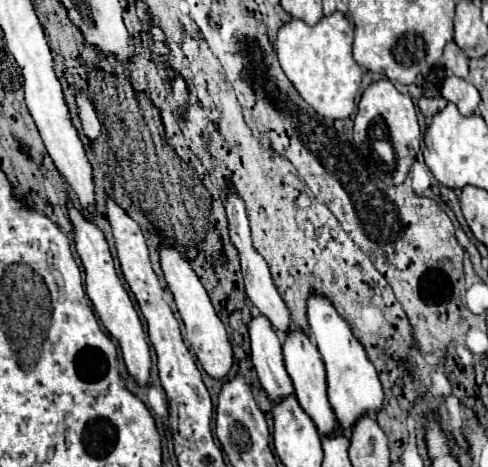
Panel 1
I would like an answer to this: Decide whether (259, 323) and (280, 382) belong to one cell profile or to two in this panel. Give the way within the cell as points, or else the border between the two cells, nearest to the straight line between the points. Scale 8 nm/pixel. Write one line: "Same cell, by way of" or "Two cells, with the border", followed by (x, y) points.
Same cell, by way of (270, 353)

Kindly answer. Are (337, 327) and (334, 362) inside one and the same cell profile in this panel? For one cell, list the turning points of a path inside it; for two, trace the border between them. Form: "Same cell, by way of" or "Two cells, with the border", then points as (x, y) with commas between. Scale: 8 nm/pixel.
Same cell, by way of (334, 345)

